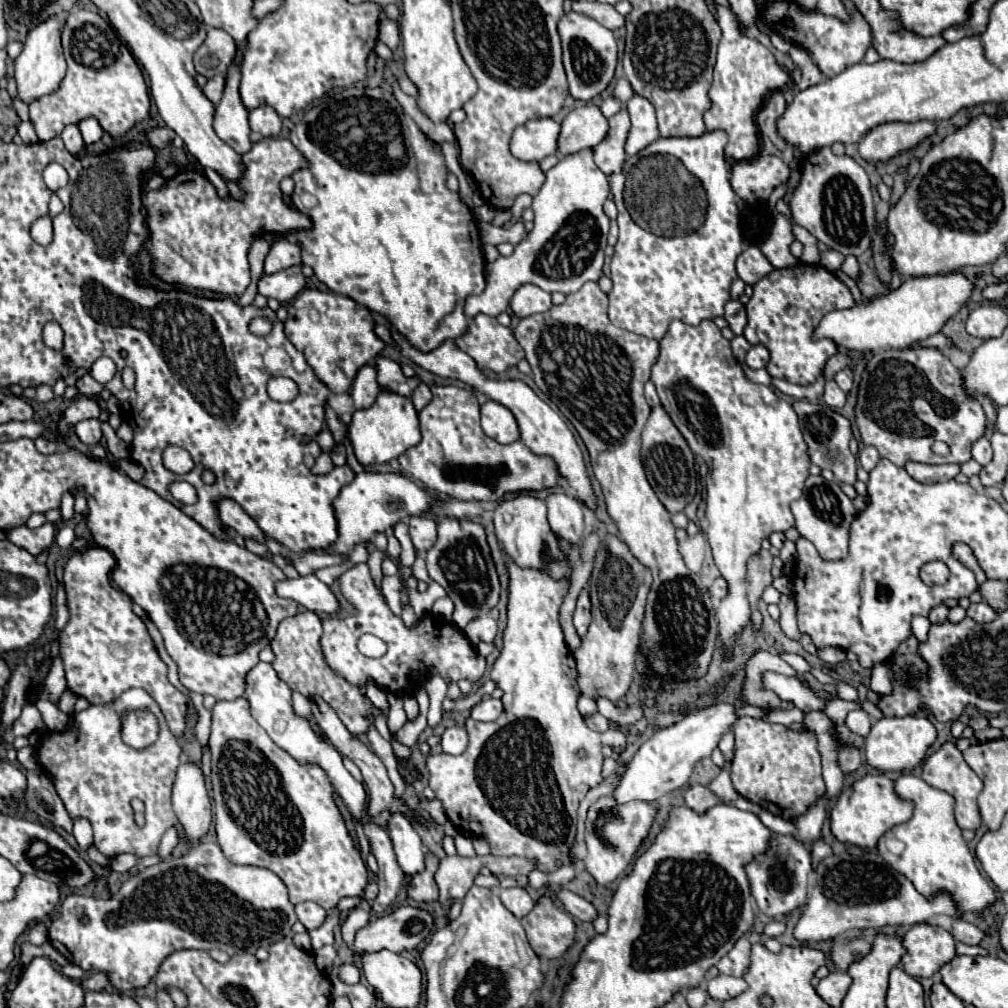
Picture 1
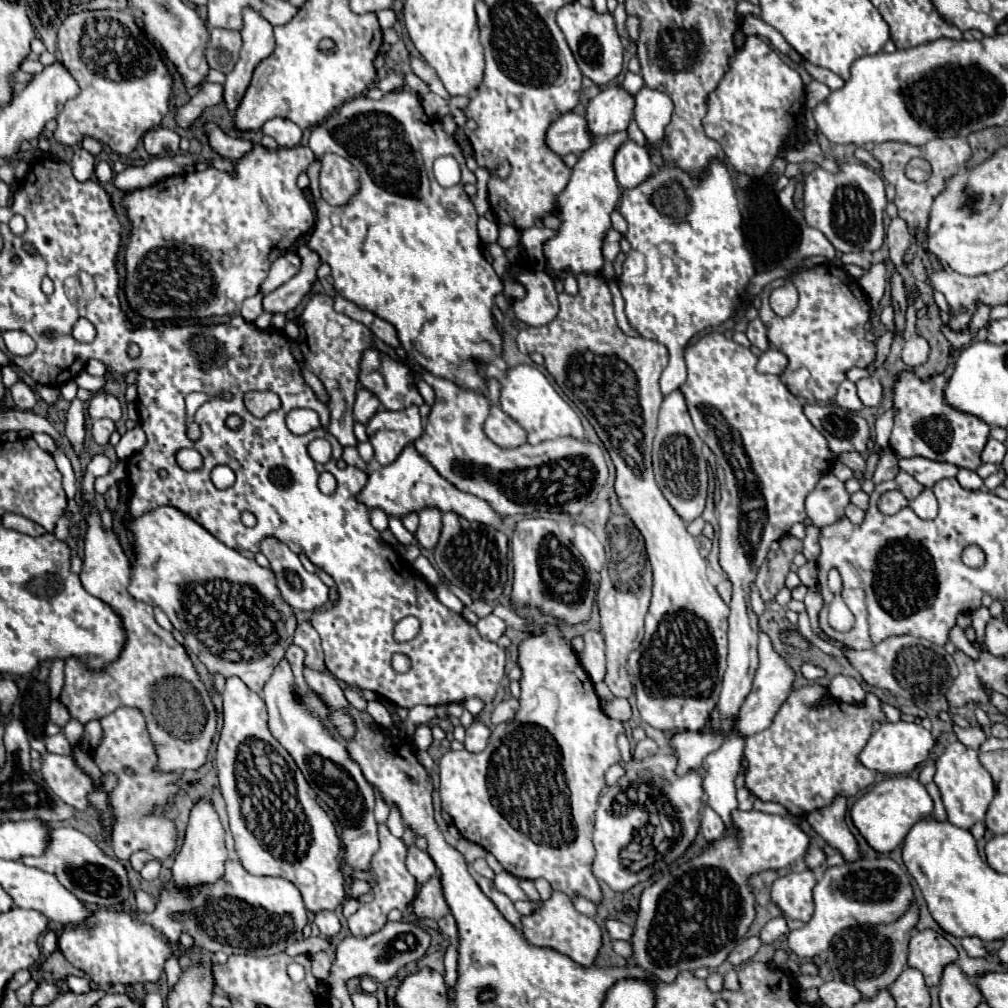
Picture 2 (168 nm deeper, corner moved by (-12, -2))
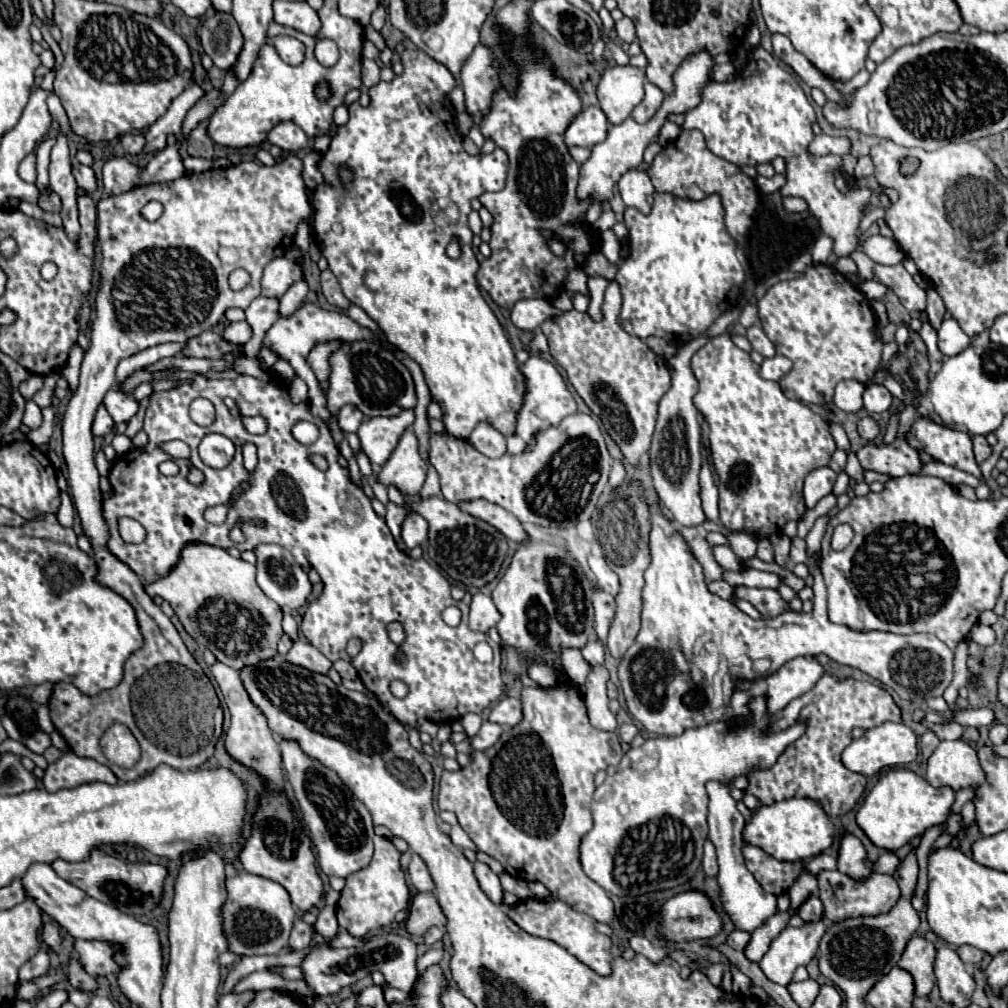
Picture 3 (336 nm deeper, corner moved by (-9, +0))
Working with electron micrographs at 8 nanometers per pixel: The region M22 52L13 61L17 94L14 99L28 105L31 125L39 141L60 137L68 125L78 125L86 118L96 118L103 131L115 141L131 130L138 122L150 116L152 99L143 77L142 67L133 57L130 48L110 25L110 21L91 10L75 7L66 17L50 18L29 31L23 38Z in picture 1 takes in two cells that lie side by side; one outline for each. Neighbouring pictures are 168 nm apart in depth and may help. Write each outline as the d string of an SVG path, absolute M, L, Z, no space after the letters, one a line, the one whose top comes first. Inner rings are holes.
M75 7L63 18L60 36L67 64L66 76L57 91L43 95L39 100L28 105L31 125L37 133L39 141L60 137L66 126L78 125L79 122L91 117L96 118L103 131L109 134L113 140L119 141L121 136L138 122L148 119L152 99L149 87L145 84L143 69L137 59L133 57L130 48L120 40L107 18L100 16L96 11Z
M50 18L29 31L23 38L22 52L13 61L14 79L17 82L17 94L14 99L25 105L32 104L43 95L51 94L60 88L60 83L66 76L67 64L64 57L64 47L60 36L63 19Z

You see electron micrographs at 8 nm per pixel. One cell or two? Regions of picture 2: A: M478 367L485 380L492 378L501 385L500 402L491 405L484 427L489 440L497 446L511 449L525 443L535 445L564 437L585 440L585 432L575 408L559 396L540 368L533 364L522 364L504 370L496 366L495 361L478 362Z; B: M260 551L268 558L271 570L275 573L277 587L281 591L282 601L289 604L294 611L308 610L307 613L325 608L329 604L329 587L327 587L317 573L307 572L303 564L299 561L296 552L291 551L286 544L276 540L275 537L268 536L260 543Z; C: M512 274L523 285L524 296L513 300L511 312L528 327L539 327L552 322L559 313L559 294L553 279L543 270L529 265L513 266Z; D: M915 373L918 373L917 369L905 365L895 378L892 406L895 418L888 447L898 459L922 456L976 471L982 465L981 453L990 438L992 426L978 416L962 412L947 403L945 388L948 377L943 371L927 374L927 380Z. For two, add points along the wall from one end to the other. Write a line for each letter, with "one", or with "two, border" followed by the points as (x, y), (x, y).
A: two, border (499, 404), (524, 430), (528, 442)
B: one
C: one
D: one

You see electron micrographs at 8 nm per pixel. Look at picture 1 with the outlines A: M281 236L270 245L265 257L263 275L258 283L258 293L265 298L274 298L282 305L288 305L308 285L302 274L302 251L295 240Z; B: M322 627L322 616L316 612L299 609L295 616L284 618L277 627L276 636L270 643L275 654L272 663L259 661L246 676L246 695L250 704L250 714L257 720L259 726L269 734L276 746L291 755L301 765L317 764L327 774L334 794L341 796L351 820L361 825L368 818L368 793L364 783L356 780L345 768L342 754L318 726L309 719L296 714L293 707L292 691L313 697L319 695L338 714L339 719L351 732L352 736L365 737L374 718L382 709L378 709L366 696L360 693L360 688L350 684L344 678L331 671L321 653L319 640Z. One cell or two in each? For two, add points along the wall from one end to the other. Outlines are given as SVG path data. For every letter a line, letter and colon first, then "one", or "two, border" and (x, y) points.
A: two, border (300, 265), (291, 265), (274, 273), (263, 275)
B: two, border (272, 663), (272, 667), (277, 675), (292, 690)

